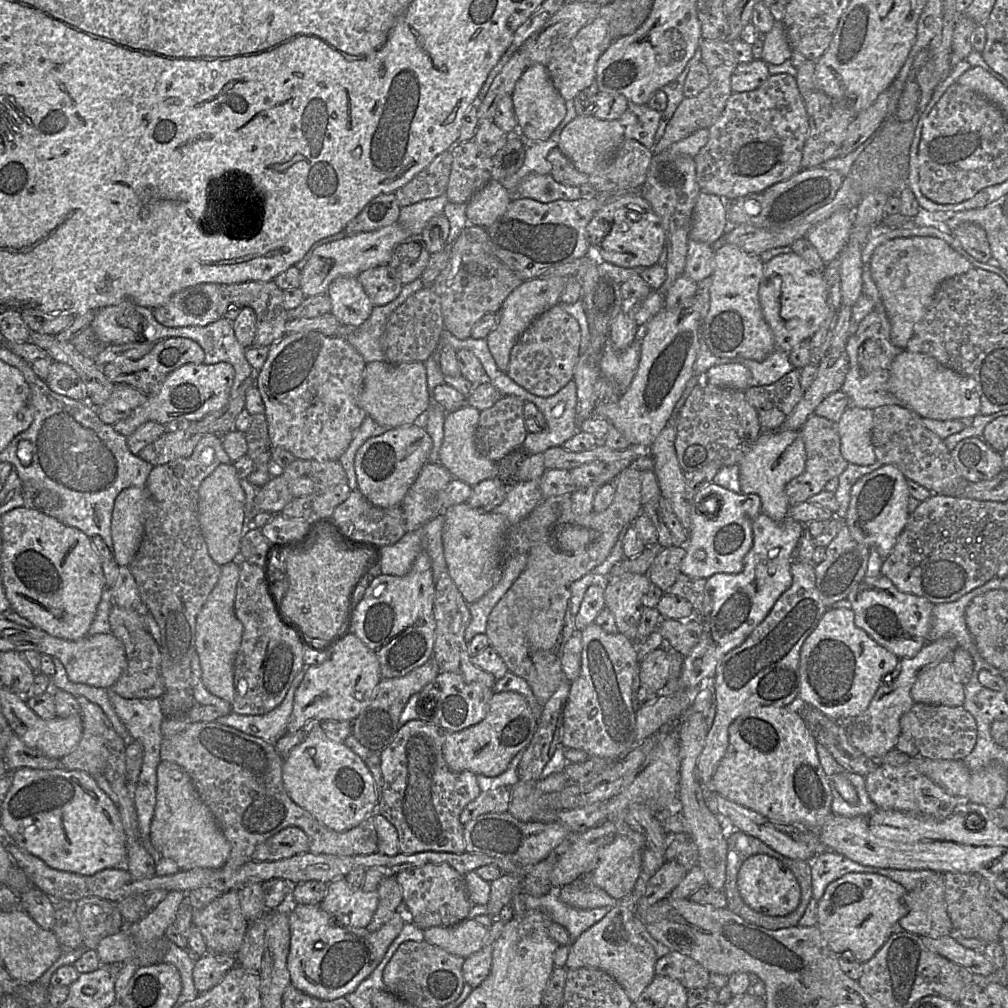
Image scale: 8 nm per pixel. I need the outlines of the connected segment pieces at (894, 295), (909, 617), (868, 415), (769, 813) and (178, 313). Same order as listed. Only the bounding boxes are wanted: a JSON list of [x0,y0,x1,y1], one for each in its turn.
[[870,238,972,350],[847,575,934,659],[838,407,877,466],[712,707,832,830],[152,281,288,346]]

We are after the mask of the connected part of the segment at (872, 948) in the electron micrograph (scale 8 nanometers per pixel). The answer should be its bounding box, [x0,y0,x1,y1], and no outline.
[817,873,908,963]

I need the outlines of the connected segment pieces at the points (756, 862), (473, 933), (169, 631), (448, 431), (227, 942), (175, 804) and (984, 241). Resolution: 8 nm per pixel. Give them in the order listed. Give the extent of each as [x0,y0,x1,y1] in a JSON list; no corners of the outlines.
[[737,854,801,916],[423,918,489,958],[128,434,231,690],[438,405,496,486],[192,890,248,955],[148,761,231,871],[952,223,992,263]]

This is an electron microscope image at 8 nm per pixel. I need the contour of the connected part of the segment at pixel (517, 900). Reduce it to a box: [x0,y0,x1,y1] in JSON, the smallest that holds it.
[511,891,614,940]

